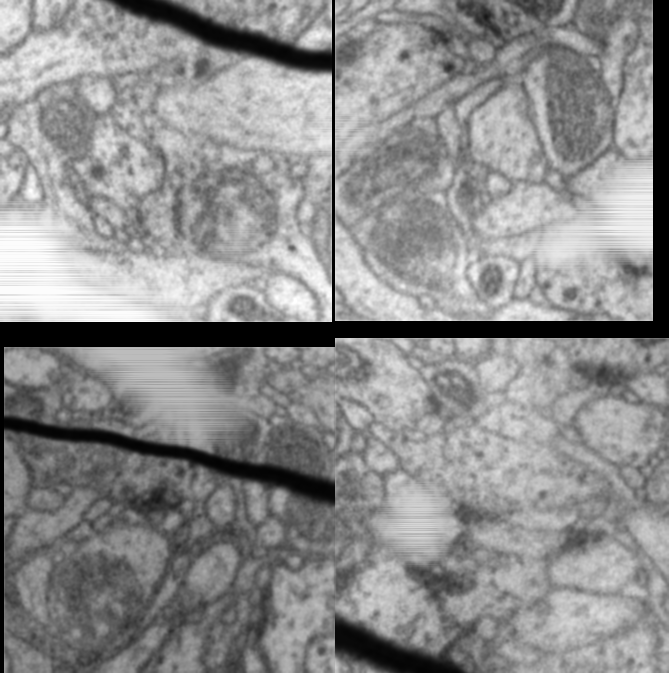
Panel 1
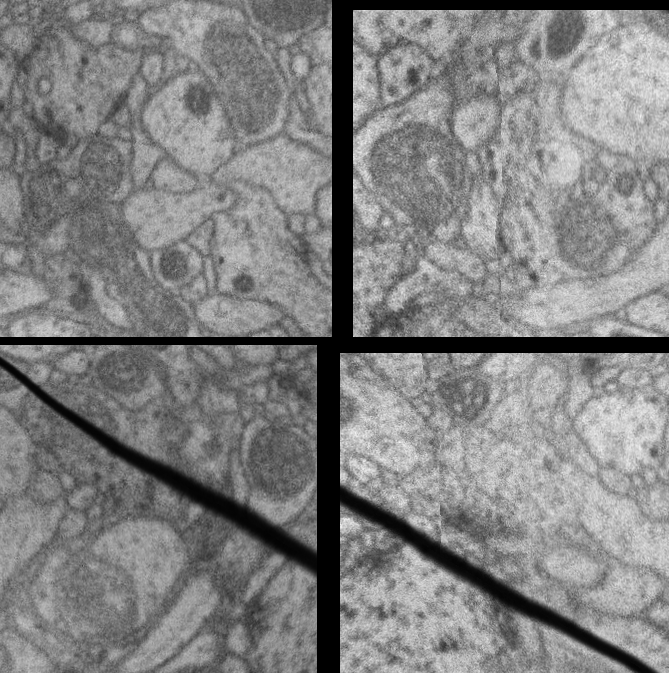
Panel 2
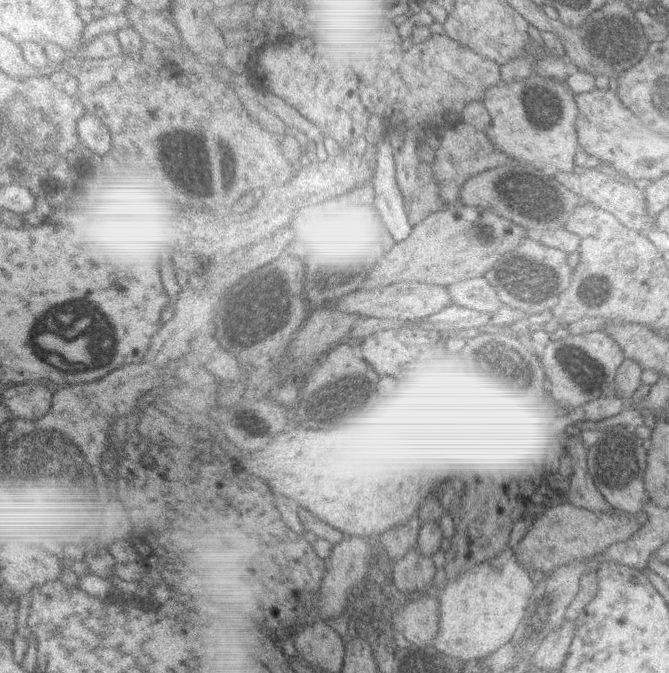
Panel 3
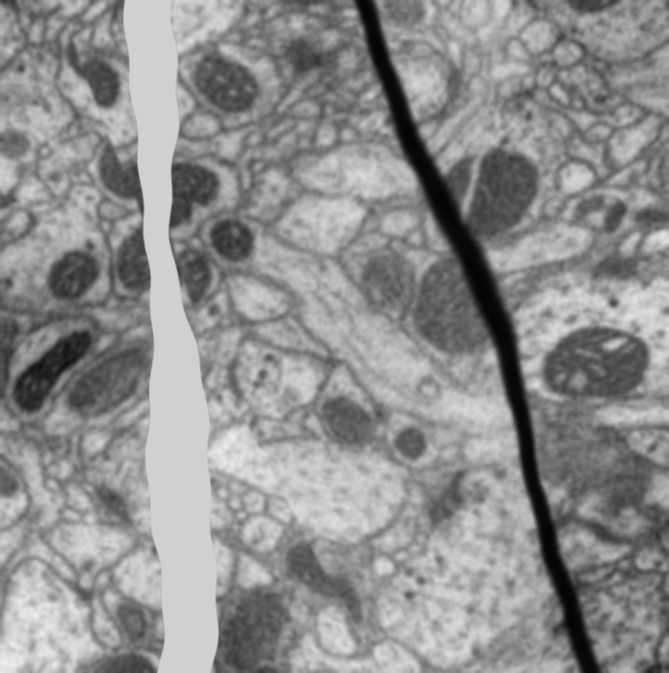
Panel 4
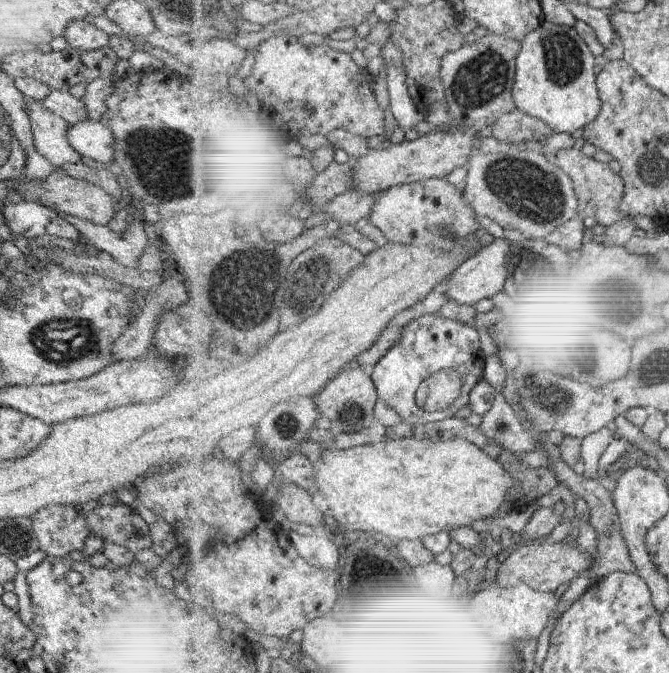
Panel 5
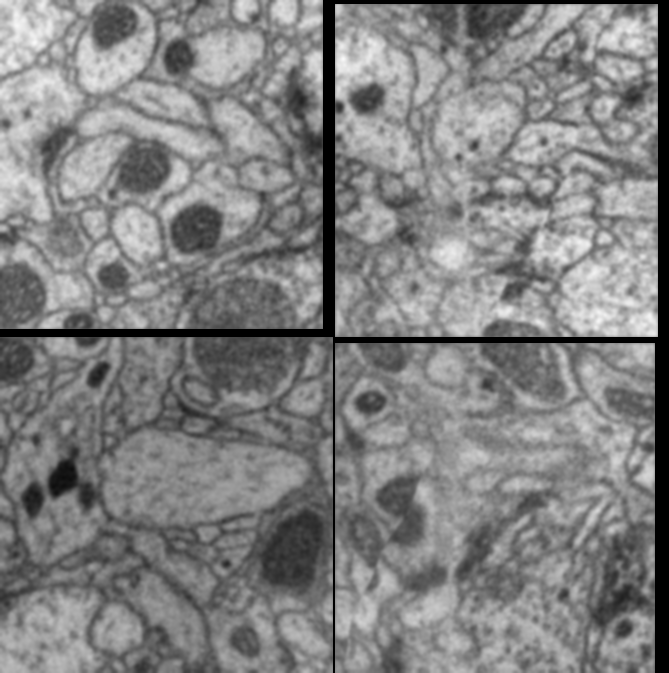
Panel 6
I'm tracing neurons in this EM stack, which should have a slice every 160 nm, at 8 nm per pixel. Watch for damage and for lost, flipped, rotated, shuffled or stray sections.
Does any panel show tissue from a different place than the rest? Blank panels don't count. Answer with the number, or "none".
none

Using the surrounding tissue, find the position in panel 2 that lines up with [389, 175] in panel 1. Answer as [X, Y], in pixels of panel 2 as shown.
[67, 170]

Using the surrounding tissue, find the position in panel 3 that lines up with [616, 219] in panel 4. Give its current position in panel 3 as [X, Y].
[59, 178]

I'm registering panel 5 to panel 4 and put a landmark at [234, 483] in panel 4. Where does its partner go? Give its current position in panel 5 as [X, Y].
[455, 517]

